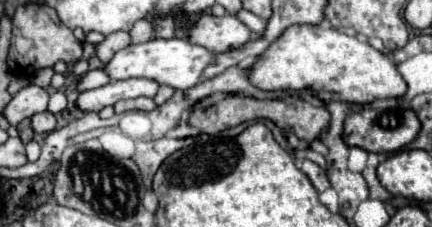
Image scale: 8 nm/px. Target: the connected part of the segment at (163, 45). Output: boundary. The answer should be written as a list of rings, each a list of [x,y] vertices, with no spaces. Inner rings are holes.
[[[170,38],[170,40],[152,40],[144,44],[130,44],[120,50],[104,70],[110,74],[112,80],[126,80],[126,78],[150,78],[160,84],[168,84],[172,88],[192,88],[202,82],[204,70],[218,58],[204,46],[196,46],[188,42],[188,38]]]

